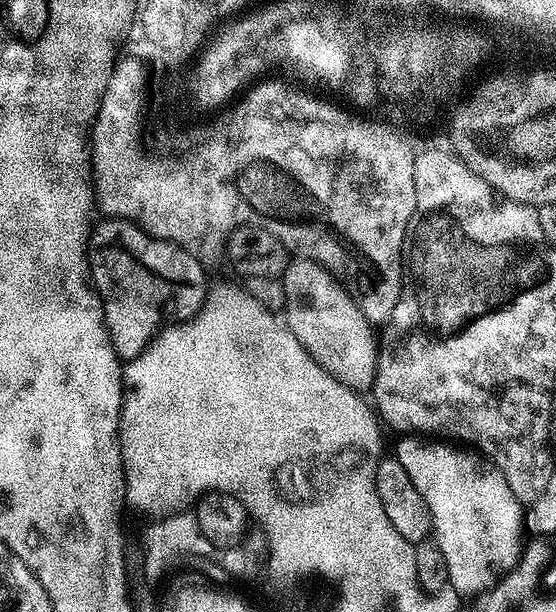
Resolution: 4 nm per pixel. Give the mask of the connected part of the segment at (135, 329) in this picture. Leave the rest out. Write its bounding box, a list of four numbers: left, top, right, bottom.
[87,218,207,361]

